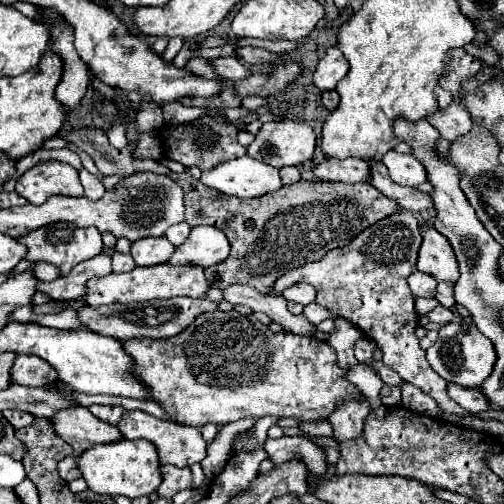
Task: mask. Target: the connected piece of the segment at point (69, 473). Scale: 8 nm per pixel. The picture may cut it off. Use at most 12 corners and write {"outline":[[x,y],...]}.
{"outline":[[67,456],[57,466],[65,482],[79,478],[77,456]]}

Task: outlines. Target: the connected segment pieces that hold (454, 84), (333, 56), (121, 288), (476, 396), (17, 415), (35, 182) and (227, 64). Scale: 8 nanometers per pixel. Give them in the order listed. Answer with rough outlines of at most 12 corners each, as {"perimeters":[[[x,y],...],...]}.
{"perimeters":[[[463,48],[453,52],[449,74],[441,86],[455,98],[463,96],[461,84],[481,70],[481,62]],[[327,48],[317,64],[313,84],[335,90],[349,72],[339,48]],[[171,264],[93,278],[85,306],[205,298],[201,268]],[[447,384],[447,394],[473,414],[489,408],[477,388]],[[5,410],[3,416],[15,430],[33,424],[27,412]],[[63,162],[27,170],[15,192],[31,204],[83,196],[79,174]],[[215,58],[213,68],[229,80],[251,76],[237,58]]]}

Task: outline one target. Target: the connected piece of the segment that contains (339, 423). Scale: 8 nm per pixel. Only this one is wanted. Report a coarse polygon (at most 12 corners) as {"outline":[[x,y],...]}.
{"outline":[[367,398],[341,404],[329,422],[335,440],[361,436],[371,404]]}

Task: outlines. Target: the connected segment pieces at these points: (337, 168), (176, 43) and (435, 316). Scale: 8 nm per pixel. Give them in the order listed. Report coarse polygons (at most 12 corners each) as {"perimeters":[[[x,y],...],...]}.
{"perimeters":[[[325,158],[313,176],[329,182],[367,182],[363,158]],[[179,36],[170,38],[161,57],[172,62],[182,48],[184,40]],[[437,304],[429,314],[429,322],[445,324],[453,320],[453,312]]]}

